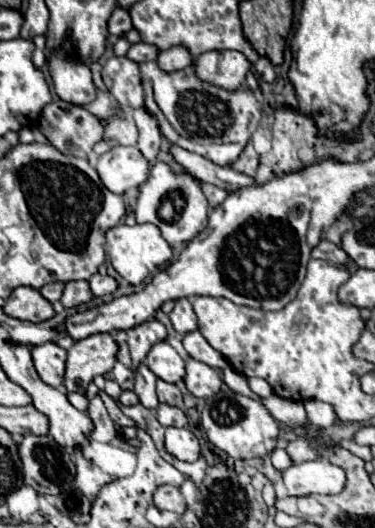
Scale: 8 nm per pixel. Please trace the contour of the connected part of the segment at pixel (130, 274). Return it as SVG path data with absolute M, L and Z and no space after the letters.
M118 224L106 232L106 254L114 270L130 284L142 284L148 274L164 266L172 258L172 248L160 234L156 224Z

